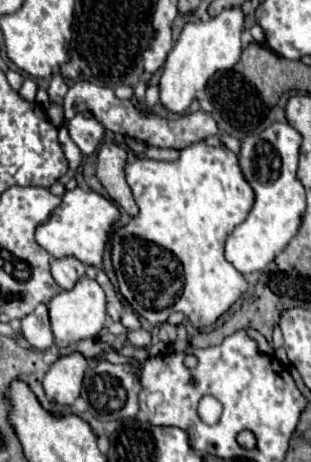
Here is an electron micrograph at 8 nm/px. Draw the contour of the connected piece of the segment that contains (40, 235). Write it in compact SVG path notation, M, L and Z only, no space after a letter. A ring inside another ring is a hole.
M74 188L64 194L62 204L50 216L50 222L46 222L46 226L38 226L36 240L54 258L72 256L86 266L102 268L102 256L104 256L108 232L118 218L120 218L120 212L116 204L112 204L110 200L102 198L92 190L84 192L82 188Z

